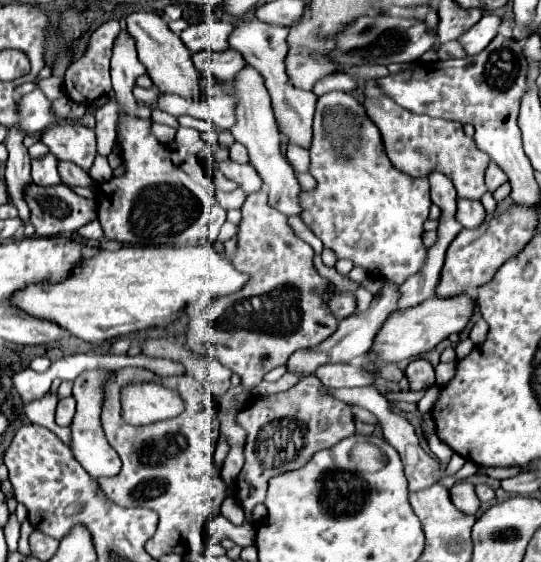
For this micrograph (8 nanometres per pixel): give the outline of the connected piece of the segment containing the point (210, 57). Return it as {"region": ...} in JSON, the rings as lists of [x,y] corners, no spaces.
{"region":[[[228,48],[223,52],[196,52],[192,54],[192,64],[206,74],[216,76],[220,82],[230,82],[234,80],[236,72],[246,64],[242,54],[238,51]]]}

